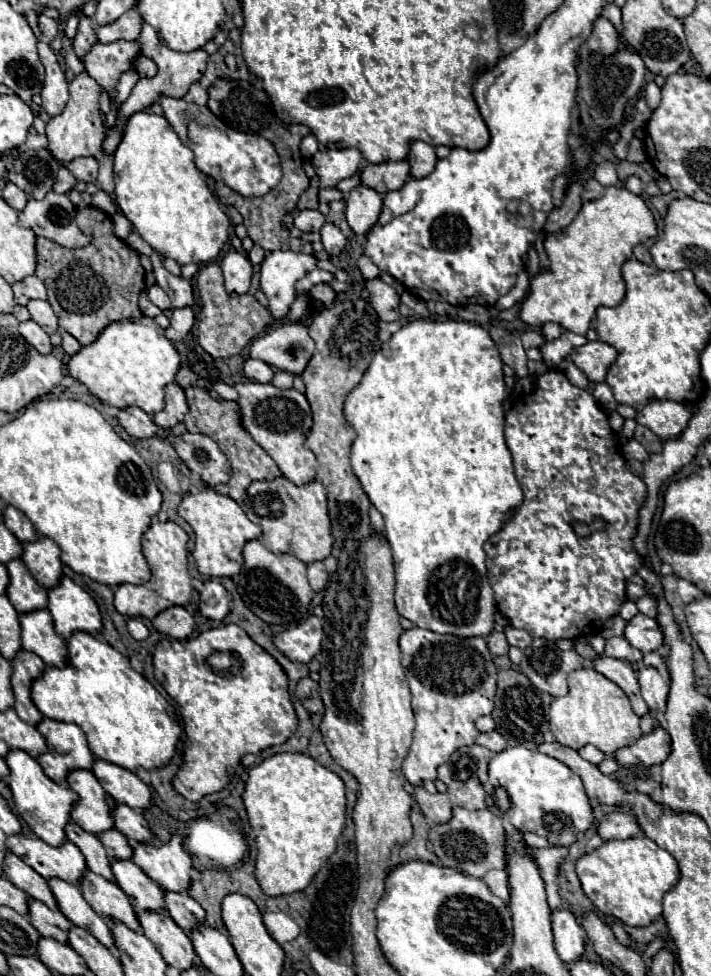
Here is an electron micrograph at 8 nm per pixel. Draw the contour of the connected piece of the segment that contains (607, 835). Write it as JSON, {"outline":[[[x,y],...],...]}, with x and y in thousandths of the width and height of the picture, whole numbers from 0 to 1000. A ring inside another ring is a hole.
{"outline":[[[861,832],[855,836],[850,836],[841,842],[841,857],[855,863],[855,861],[880,861],[889,859],[895,855],[900,855],[900,846],[895,842],[895,838],[886,832]]]}

